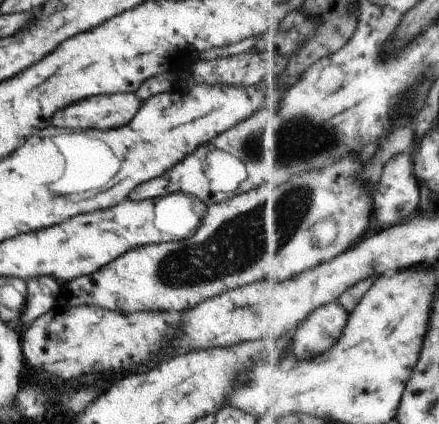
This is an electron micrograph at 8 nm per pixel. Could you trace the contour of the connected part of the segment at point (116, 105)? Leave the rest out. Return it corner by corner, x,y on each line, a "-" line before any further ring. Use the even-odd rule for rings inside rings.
132,93
90,97
58,111
50,123
62,129
111,130
128,123
139,106

